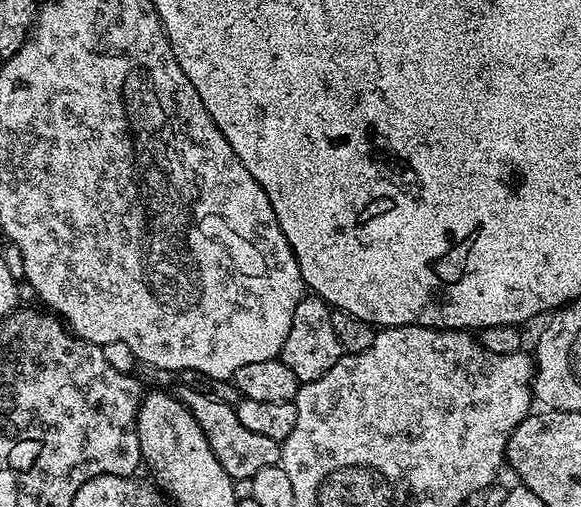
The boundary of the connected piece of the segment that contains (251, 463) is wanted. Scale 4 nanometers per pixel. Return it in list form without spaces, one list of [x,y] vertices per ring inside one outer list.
[[[180,383],[174,389],[174,396],[178,398],[185,407],[197,418],[213,454],[217,454],[217,462],[221,462],[221,470],[229,474],[232,480],[239,478],[252,479],[257,470],[265,470],[265,466],[279,464],[281,460],[280,441],[273,438],[265,438],[265,434],[253,434],[237,419],[234,407],[223,400],[216,400],[214,396],[207,396],[189,386]]]

